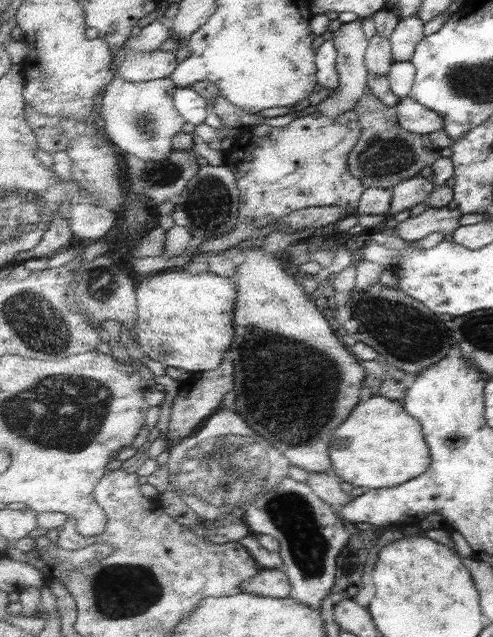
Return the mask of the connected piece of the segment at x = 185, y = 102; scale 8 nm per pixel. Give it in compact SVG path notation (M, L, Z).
M194 87L177 88L173 98L177 110L186 122L195 127L206 123L212 111L212 103L204 95L200 95Z

